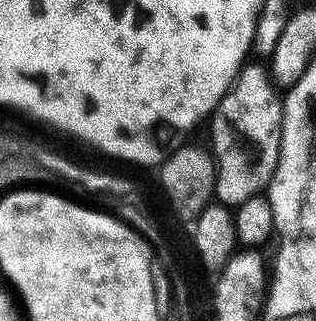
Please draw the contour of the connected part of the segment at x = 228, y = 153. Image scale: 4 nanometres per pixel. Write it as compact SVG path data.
M245 65L240 68L236 82L222 97L220 104L210 116L212 123L212 143L210 150L216 161L216 194L215 198L223 206L235 209L242 201L250 201L250 197L267 192L268 183L274 177L278 157L280 156L280 138L282 137L282 121L284 120L284 105L278 94L269 72L260 67Z

